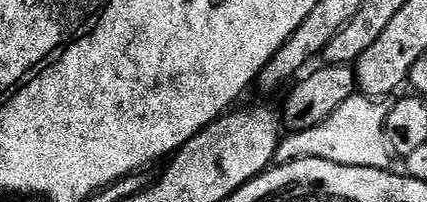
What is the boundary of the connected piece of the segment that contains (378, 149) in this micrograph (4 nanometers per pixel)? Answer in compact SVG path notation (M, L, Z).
M354 94L327 118L327 122L319 122L319 126L311 126L311 130L299 130L282 135L281 145L275 157L277 164L290 164L296 160L319 158L323 162L335 162L339 166L355 166L356 168L394 167L394 153L385 139L385 119L389 116L389 108L380 99L370 98L364 94Z

